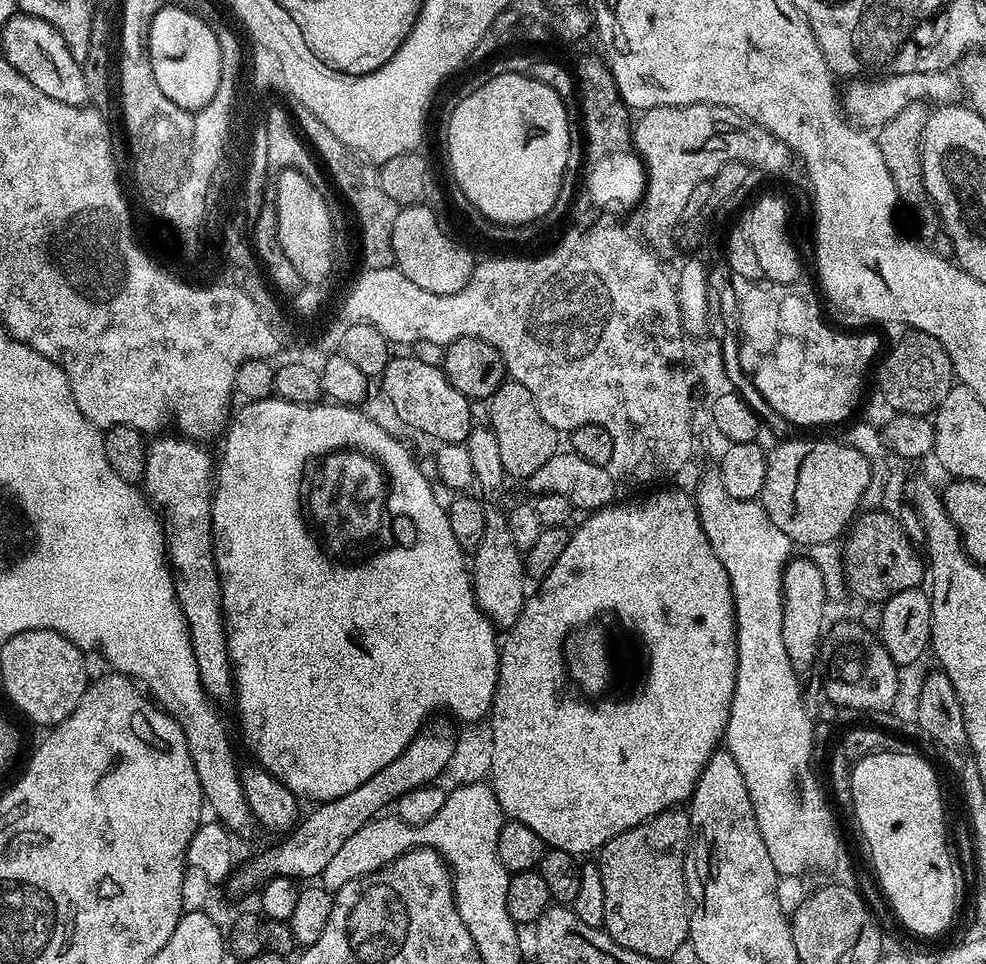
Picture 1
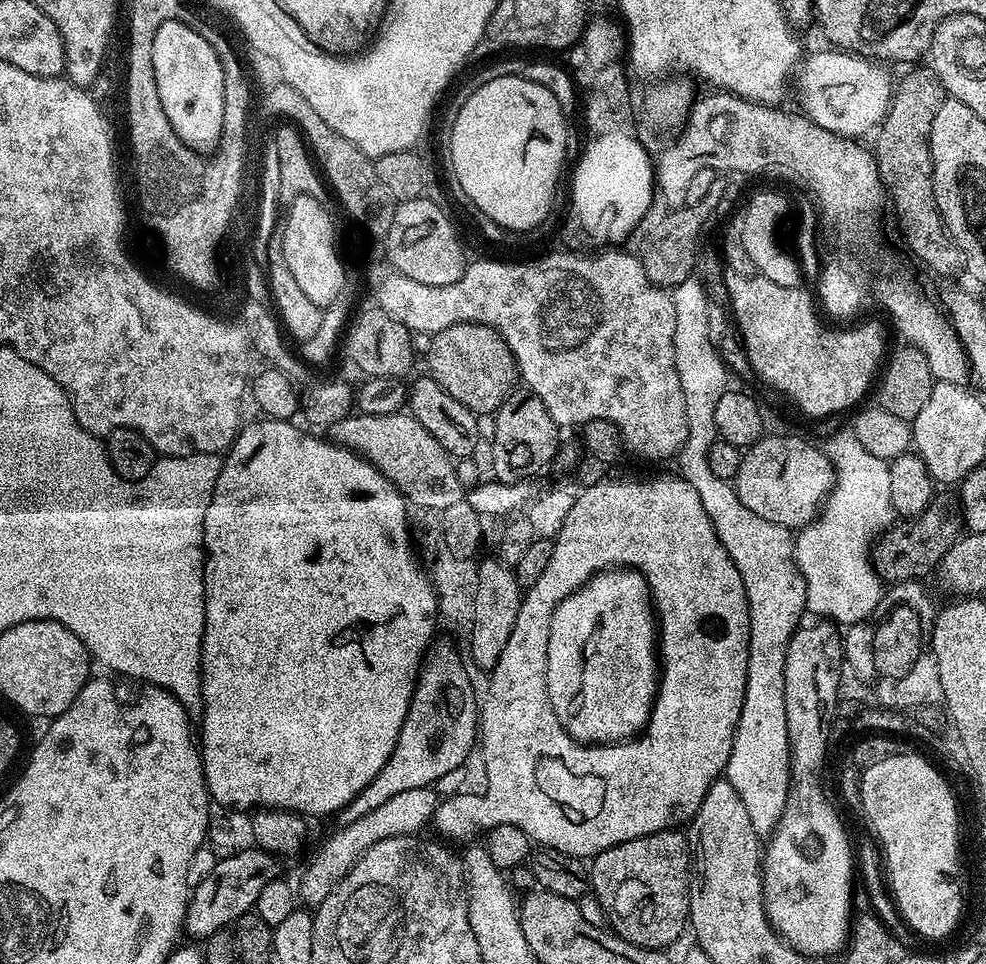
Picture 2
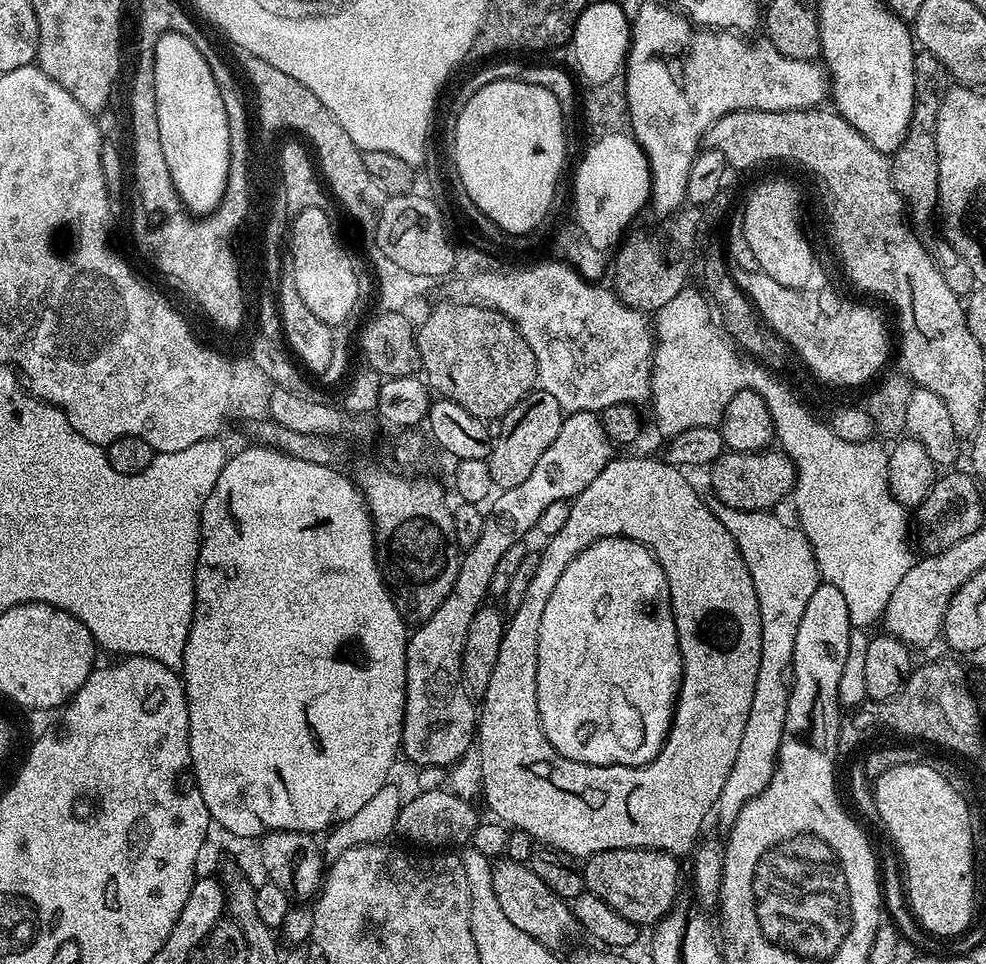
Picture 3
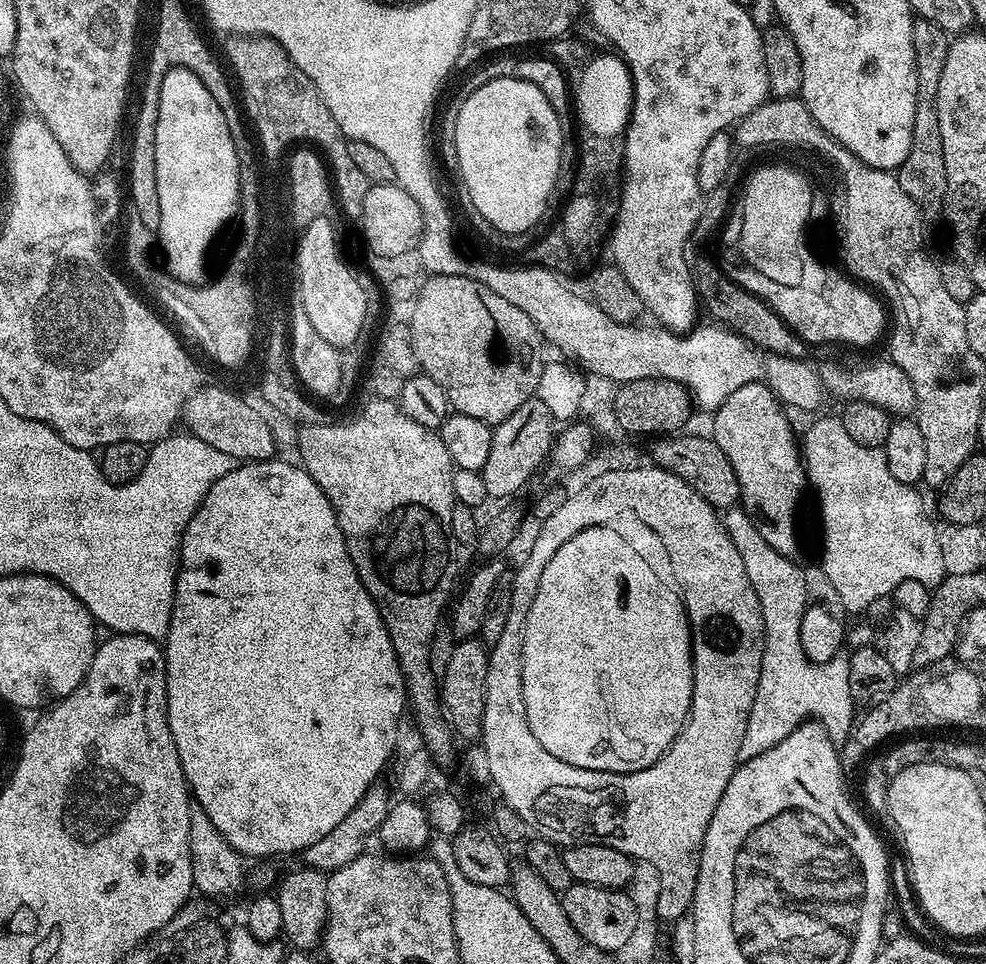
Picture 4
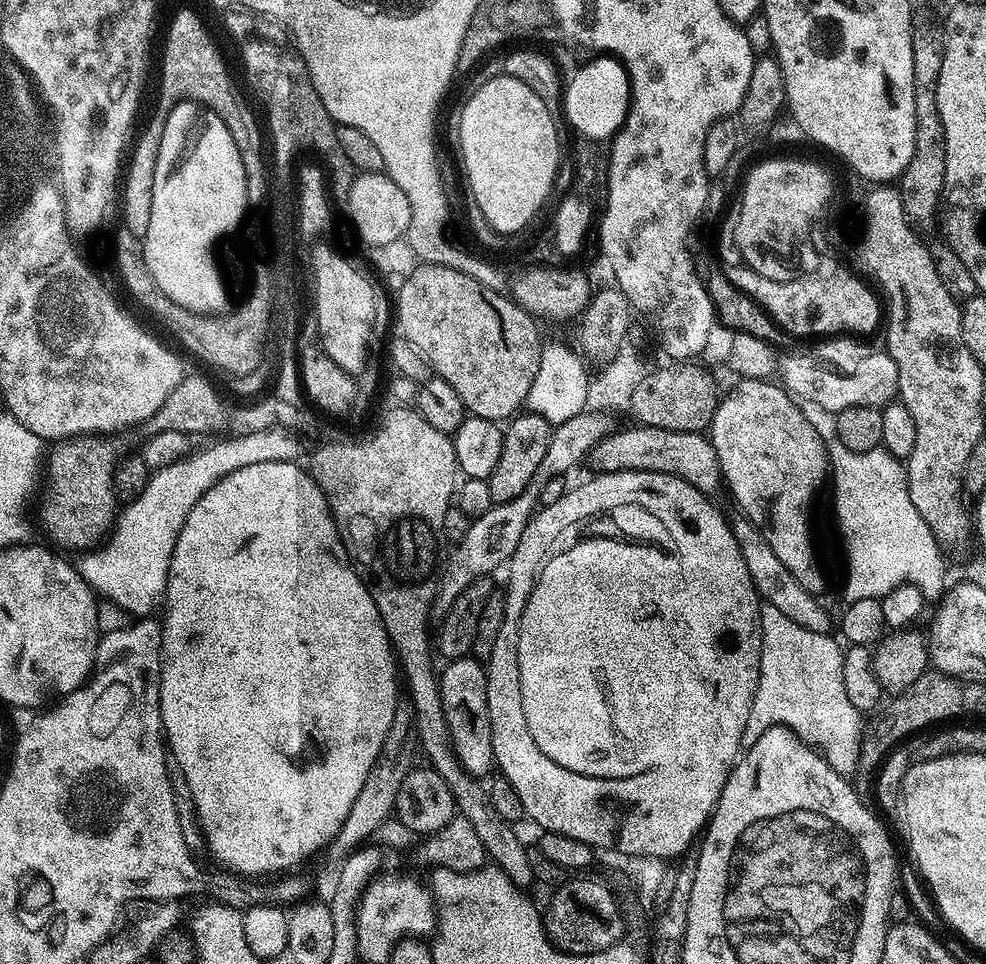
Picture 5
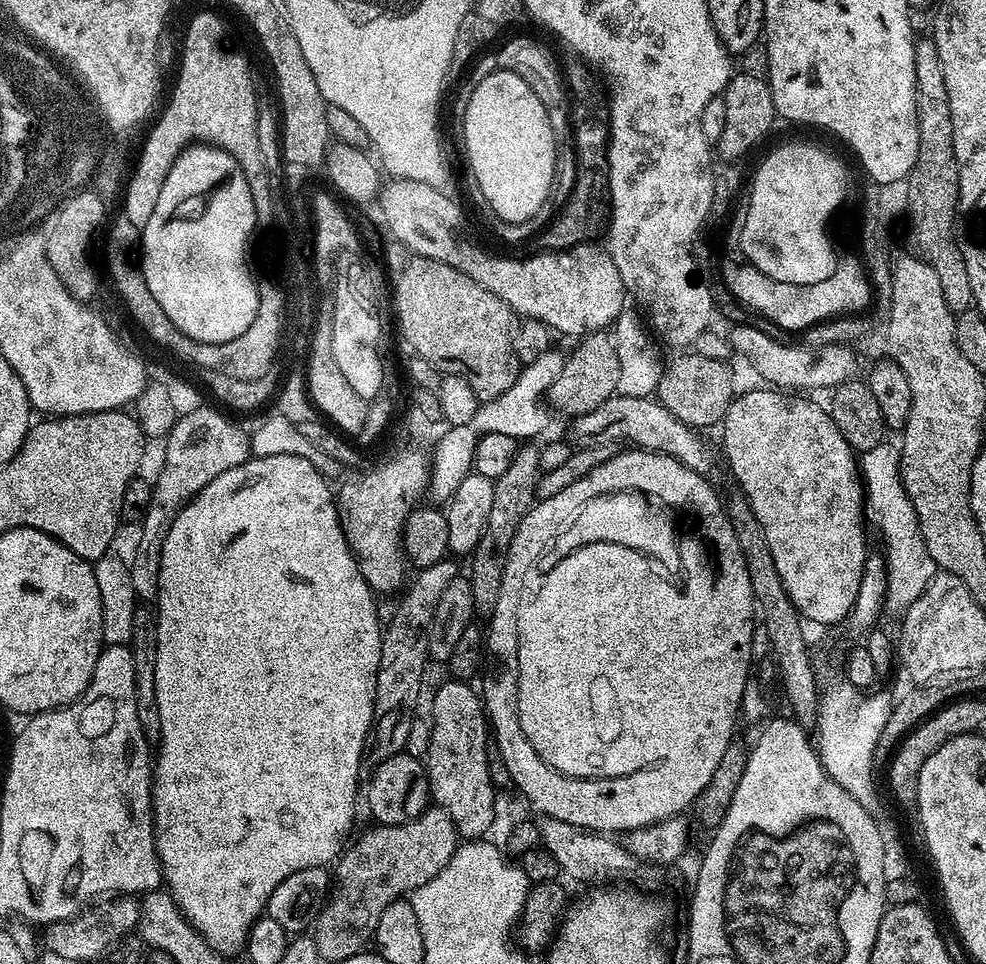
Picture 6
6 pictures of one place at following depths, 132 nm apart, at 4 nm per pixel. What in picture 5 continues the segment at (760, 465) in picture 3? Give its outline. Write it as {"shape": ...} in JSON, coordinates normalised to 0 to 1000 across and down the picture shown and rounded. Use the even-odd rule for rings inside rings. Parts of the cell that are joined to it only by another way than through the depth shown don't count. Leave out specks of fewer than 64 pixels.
{"shape":[[[649,440],[645,444],[626,443],[618,452],[611,454],[596,468],[594,474],[595,484],[600,484],[601,491],[610,490],[666,490],[667,492],[684,492],[709,510],[722,512],[726,505],[731,505],[732,495],[728,471],[724,467],[721,455],[714,448],[693,448],[692,446],[671,446],[663,442]]]}

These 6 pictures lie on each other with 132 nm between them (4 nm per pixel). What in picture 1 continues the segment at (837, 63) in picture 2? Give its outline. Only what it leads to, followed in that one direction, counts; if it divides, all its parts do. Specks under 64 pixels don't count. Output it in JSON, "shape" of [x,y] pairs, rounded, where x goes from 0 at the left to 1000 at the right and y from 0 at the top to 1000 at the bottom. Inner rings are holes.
{"shape":[[[965,74],[932,75],[931,77],[911,77],[896,81],[868,81],[860,92],[854,95],[854,112],[869,130],[880,135],[891,134],[894,129],[907,122],[911,114],[919,114],[919,110],[940,106],[945,110],[956,110],[967,107],[970,99],[975,99],[976,90],[973,82]]]}

